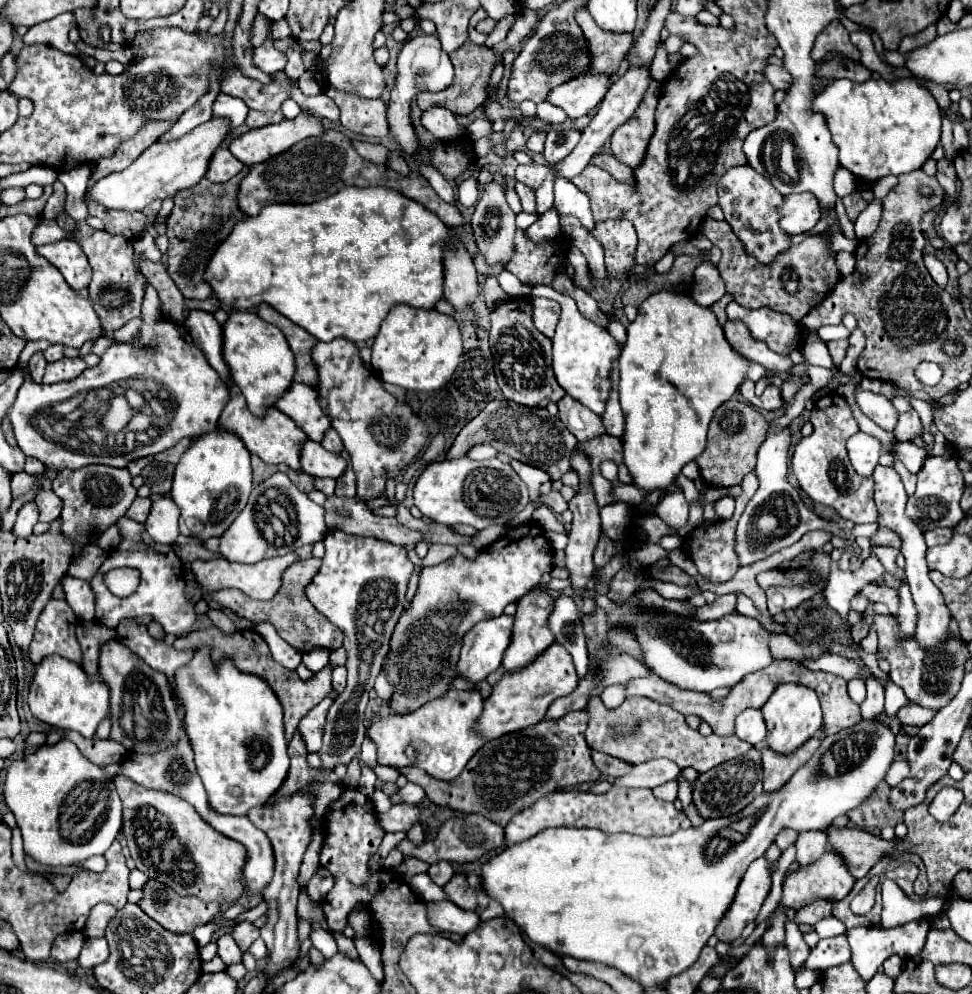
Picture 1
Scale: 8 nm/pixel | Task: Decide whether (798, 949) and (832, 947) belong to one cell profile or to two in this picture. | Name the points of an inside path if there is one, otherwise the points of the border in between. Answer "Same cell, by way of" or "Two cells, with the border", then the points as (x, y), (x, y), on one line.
Two cells, with the border (794, 971), (797, 969), (797, 966), (802, 966), (807, 961), (811, 949)

